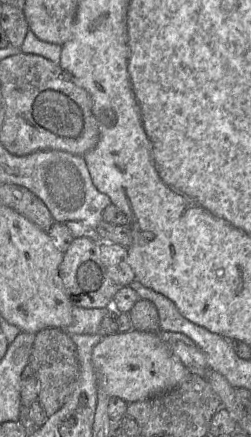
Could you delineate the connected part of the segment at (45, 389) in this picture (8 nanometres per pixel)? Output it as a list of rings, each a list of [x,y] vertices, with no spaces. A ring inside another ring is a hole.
[[[45,328],[35,334],[29,366],[39,380],[38,401],[49,416],[56,413],[77,386],[80,370],[76,345],[65,329]]]

